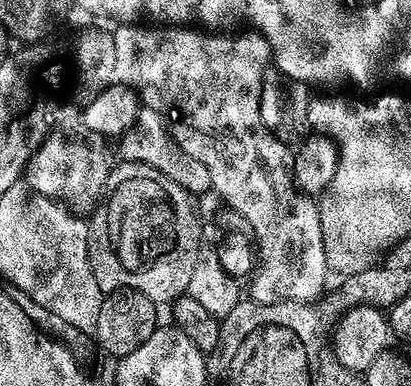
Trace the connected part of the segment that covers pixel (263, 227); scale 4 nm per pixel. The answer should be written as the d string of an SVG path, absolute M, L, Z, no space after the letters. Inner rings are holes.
M121 24L116 29L112 31L116 81L130 86L144 105L161 114L174 144L183 148L191 160L199 160L199 164L207 168L211 174L212 193L218 194L247 227L256 250L252 301L316 303L327 290L321 212L318 203L310 195L302 194L293 181L290 147L275 140L261 127L259 96L267 62L257 54L269 54L265 37L245 32L249 34L229 38L233 36L225 32L162 28L156 24Z

